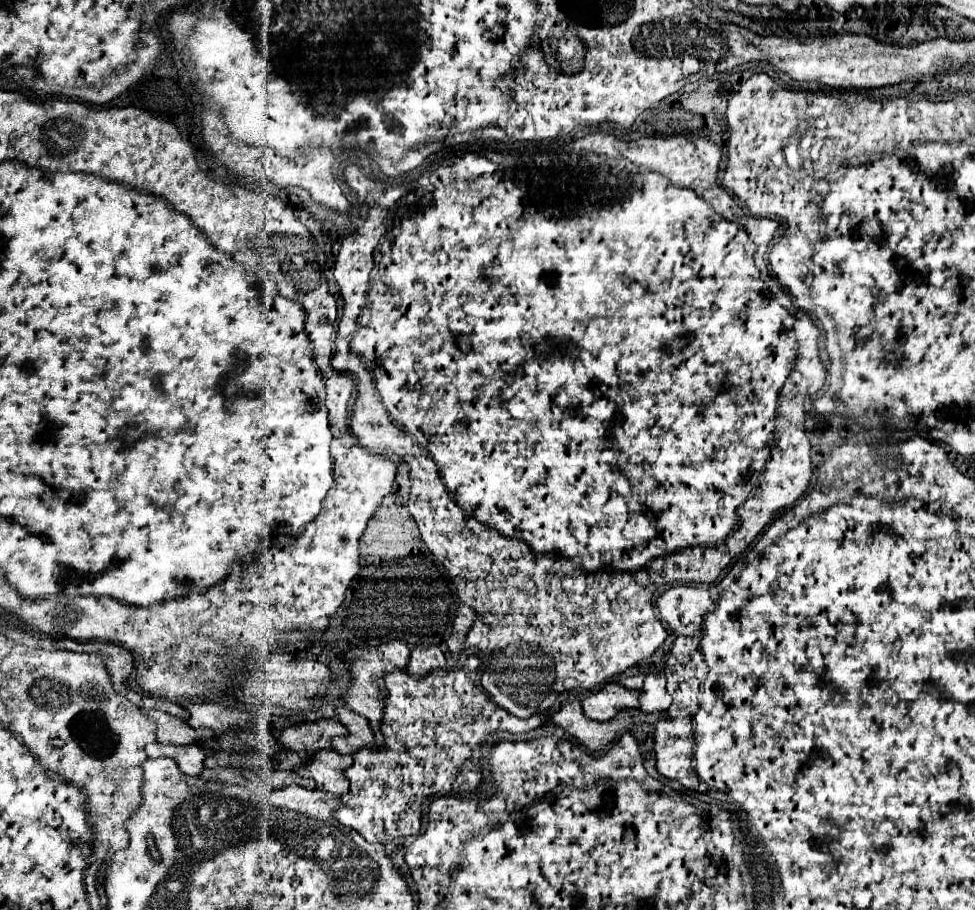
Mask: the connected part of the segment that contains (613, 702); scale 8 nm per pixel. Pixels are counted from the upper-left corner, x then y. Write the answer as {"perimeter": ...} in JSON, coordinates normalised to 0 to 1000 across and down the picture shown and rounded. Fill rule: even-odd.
{"perimeter":[[[635,749],[621,752],[606,765],[602,765],[596,774],[600,786],[607,791],[625,791],[629,789],[637,778],[655,778],[655,758],[643,758]]]}

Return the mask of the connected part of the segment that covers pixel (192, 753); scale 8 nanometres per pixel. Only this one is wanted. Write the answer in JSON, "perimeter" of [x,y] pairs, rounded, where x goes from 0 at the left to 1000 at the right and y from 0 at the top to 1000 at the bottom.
{"perimeter":[[[163,815],[159,818],[151,818],[149,820],[149,829],[153,833],[177,833],[184,842],[184,846],[192,853],[204,853],[208,846],[208,835],[216,829],[216,824],[210,824],[206,820],[194,818],[194,820],[167,820]]]}

